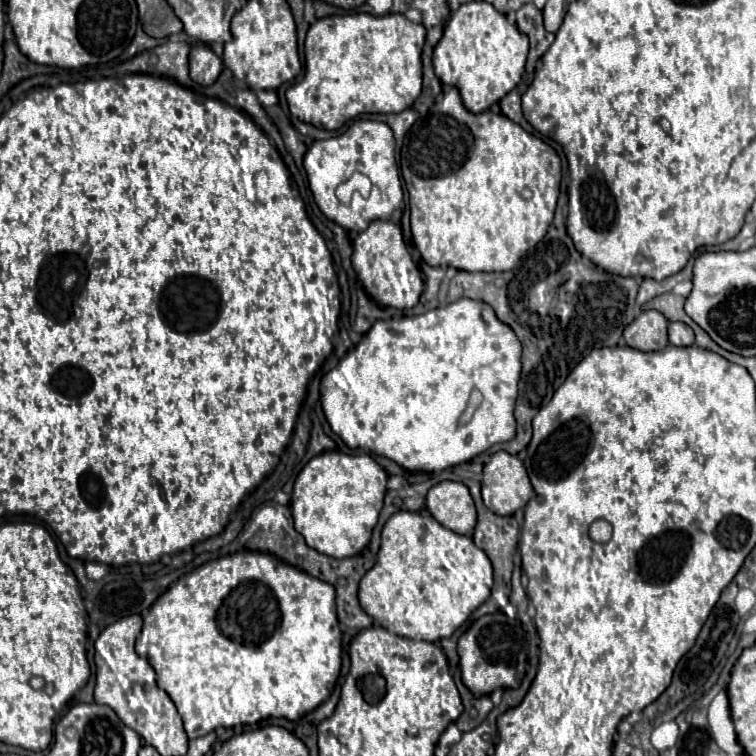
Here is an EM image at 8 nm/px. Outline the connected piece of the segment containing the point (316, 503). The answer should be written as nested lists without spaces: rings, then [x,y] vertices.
[[[323,452],[307,462],[307,466],[299,472],[291,496],[291,512],[295,520],[295,530],[305,538],[305,544],[319,554],[331,558],[349,558],[357,556],[371,540],[371,532],[377,524],[379,512],[383,508],[387,472],[367,454],[349,456],[341,452]]]

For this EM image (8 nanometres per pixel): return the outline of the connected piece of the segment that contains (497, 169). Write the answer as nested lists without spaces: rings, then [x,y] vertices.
[[[449,88],[407,132],[401,148],[401,174],[409,192],[413,242],[429,266],[507,272],[547,234],[559,198],[561,160],[549,144],[525,132],[507,116],[489,110],[471,114],[463,106],[459,90]]]

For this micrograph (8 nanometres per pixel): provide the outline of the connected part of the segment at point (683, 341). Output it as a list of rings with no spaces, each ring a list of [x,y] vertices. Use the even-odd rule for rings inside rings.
[[[669,322],[667,332],[669,332],[669,342],[673,346],[693,346],[695,344],[693,330],[683,322]]]

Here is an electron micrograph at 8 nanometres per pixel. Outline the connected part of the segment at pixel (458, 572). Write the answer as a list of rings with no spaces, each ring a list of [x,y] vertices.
[[[397,512],[381,532],[381,550],[375,566],[361,578],[359,602],[363,610],[385,630],[425,642],[439,642],[449,638],[491,594],[493,568],[487,554],[475,546],[471,536],[455,534],[443,528],[427,512]]]

